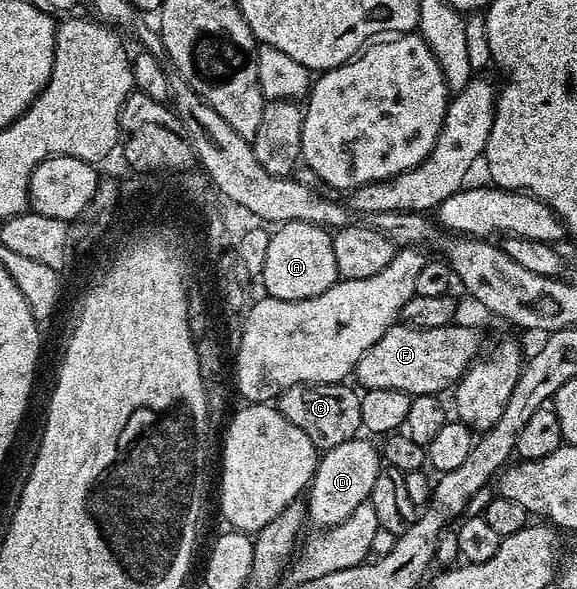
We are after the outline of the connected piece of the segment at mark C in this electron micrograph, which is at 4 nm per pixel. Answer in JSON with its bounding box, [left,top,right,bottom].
[274,382,362,452]

